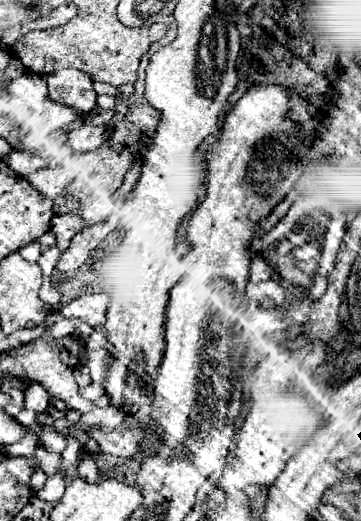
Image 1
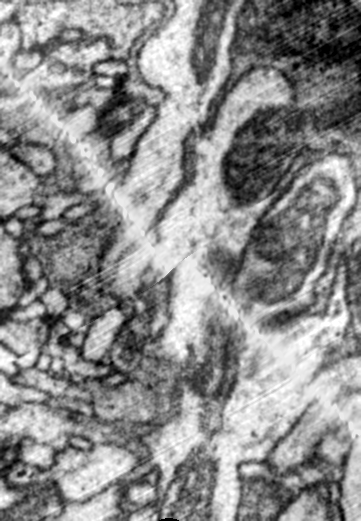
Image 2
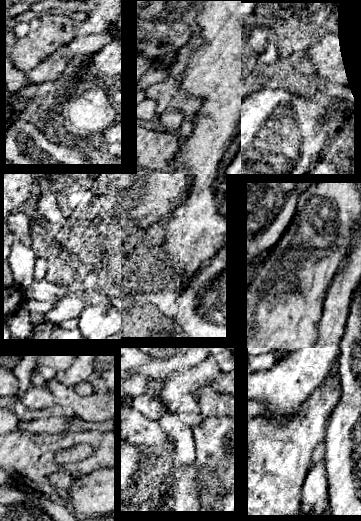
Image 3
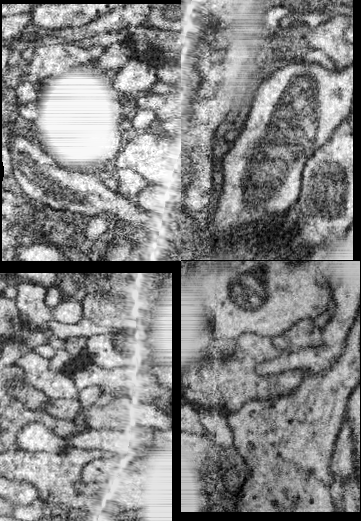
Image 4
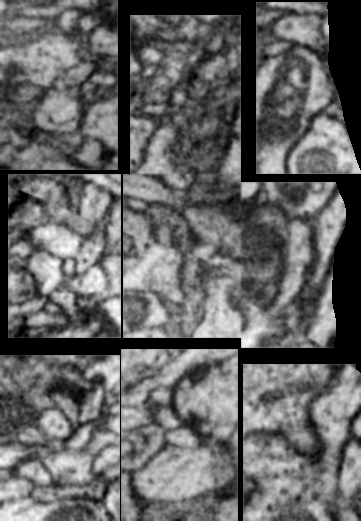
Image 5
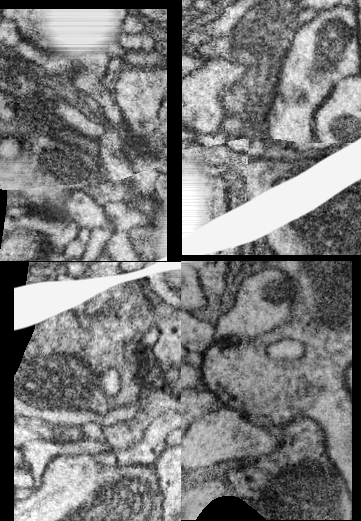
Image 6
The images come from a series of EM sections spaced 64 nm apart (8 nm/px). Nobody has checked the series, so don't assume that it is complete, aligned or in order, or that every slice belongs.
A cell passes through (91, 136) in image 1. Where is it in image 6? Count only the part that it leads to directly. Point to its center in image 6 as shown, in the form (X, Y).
(139, 94)

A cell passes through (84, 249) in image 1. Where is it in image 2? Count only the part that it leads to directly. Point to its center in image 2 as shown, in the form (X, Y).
(77, 212)

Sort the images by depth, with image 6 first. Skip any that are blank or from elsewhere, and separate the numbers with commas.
6, 5, 4, 3, 2, 1

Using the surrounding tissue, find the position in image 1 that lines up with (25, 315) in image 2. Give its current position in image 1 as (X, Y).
(48, 340)

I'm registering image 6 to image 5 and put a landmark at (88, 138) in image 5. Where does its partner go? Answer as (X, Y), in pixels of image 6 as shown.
(120, 106)

